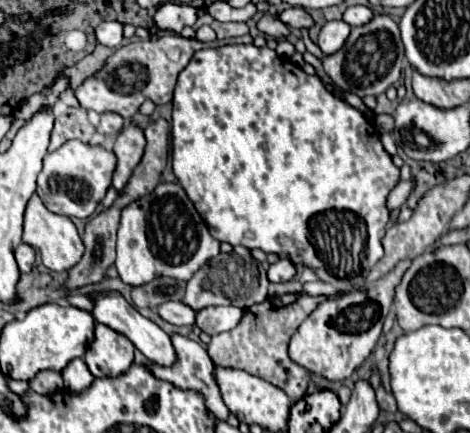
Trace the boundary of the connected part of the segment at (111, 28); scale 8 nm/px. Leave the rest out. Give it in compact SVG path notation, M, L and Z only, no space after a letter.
M104 21L96 27L96 39L106 47L118 47L124 39L122 33L124 33L124 25L118 21Z

